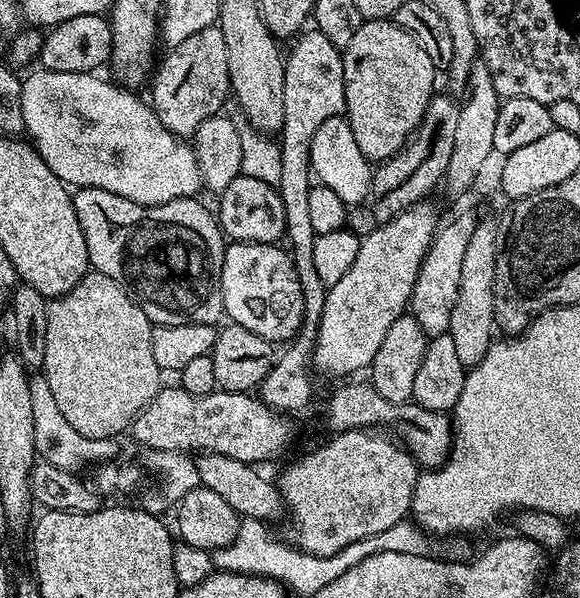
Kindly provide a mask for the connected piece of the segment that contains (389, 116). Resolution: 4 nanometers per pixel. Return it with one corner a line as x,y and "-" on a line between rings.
363,20
352,35
348,47
341,50
344,63
344,114
356,135
356,147
371,163
387,161
406,146
414,130
422,123
431,97
435,96
436,62
428,59
428,51
393,20

